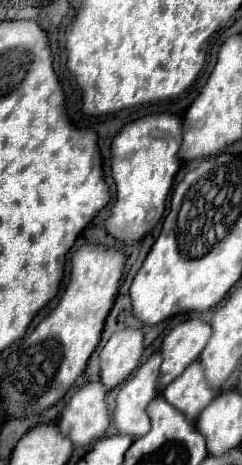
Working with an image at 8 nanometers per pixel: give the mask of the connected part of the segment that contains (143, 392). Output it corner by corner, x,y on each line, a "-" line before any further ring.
153,352
145,364
141,364
121,386
117,394
117,406
113,412
113,422
119,434
129,434
133,438
145,436
149,432
147,404
157,396
161,352

